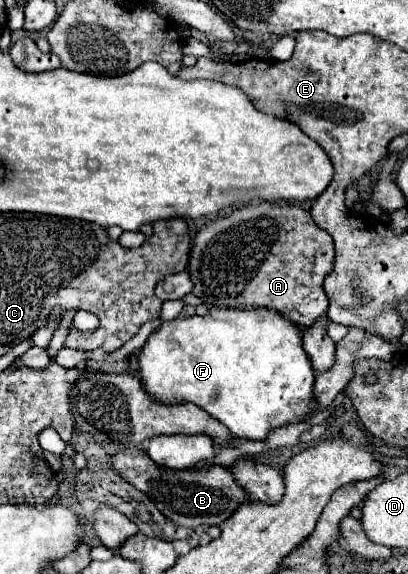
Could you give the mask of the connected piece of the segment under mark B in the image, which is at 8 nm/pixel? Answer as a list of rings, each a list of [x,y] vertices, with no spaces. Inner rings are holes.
[[[127,448],[113,454],[111,466],[123,480],[147,494],[167,518],[183,526],[221,526],[235,512],[239,502],[249,498],[247,492],[235,484],[231,472],[217,464],[195,466],[189,470],[169,470],[155,464],[145,450]]]

